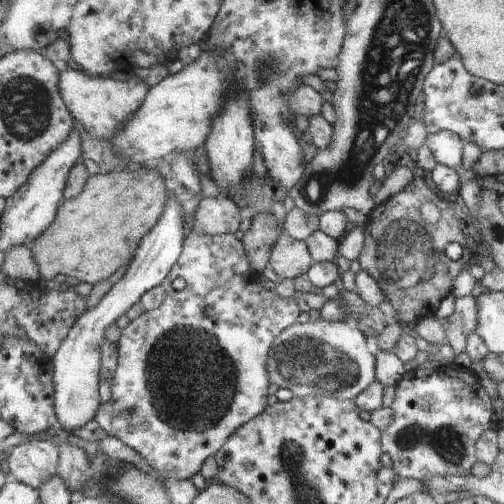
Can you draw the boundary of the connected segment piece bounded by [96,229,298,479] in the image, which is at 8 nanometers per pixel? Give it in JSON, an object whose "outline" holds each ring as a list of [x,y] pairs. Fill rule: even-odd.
{"outline":[[[194,229],[185,240],[185,252],[182,253],[182,258],[174,266],[163,286],[166,288],[164,304],[155,311],[144,312],[140,318],[131,319],[132,323],[123,329],[124,334],[119,342],[121,361],[113,382],[113,397],[110,402],[102,403],[96,421],[109,435],[119,438],[122,442],[132,446],[134,450],[138,450],[138,454],[142,454],[162,478],[191,479],[198,472],[202,472],[202,466],[206,464],[206,460],[210,456],[216,457],[218,452],[226,446],[226,442],[242,428],[242,425],[265,412],[264,408],[266,408],[266,400],[268,400],[269,373],[266,370],[266,360],[269,358],[276,338],[290,325],[296,323],[298,306],[296,306],[296,300],[293,296],[279,296],[274,289],[268,290],[260,284],[260,275],[250,270],[250,264],[248,264],[246,252],[244,252],[244,243],[234,234],[212,236],[212,234],[200,234]],[[177,278],[185,280],[186,287],[183,290],[174,290],[172,283]]]}

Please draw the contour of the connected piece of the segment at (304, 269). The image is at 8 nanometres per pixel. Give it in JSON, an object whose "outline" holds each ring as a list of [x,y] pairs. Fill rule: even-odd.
{"outline":[[[283,232],[270,253],[269,265],[282,281],[286,278],[295,279],[300,274],[308,273],[310,255],[307,243]]]}

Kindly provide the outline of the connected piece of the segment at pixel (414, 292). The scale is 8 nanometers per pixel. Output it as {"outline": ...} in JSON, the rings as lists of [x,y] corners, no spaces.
{"outline":[[[416,172],[410,184],[376,206],[362,226],[364,230],[364,248],[360,252],[360,269],[366,271],[384,293],[386,301],[398,312],[398,318],[404,324],[416,322],[422,316],[436,315],[440,300],[450,292],[452,280],[466,266],[468,258],[474,252],[470,239],[464,238],[460,222],[452,208],[436,198],[436,194],[422,180],[422,173]]]}

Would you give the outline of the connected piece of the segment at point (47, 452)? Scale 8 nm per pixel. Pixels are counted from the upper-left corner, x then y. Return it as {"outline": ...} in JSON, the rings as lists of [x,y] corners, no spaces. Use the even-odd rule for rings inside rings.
{"outline":[[[54,440],[25,441],[8,453],[10,475],[34,488],[44,488],[46,482],[59,475],[61,454]]]}

